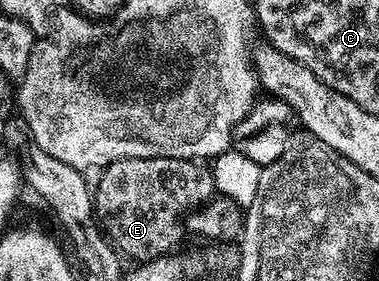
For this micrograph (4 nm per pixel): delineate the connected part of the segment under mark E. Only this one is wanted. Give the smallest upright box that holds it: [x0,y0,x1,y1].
[94,158,216,264]

